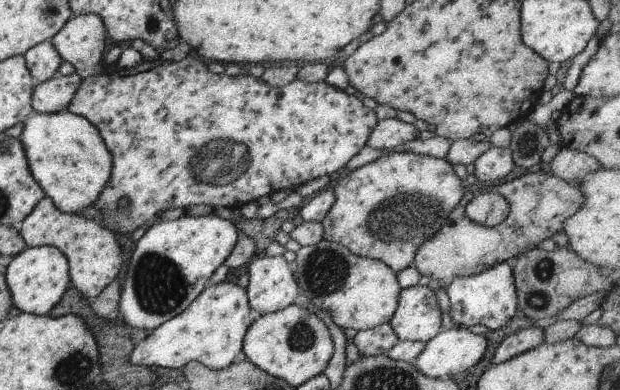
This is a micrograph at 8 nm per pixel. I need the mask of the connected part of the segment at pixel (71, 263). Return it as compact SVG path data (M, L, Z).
M46 196L16 227L26 247L54 246L67 257L70 286L86 299L95 298L111 281L120 277L123 262L117 235L98 220L62 213Z

